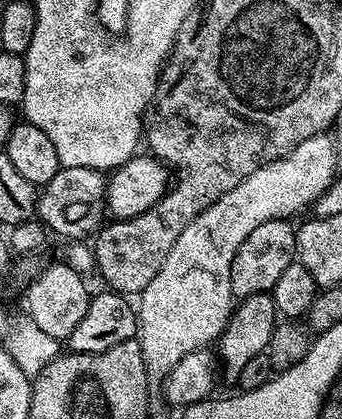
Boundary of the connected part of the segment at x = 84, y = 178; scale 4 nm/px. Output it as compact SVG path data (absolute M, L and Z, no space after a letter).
M61 166L54 180L50 180L39 191L36 214L53 235L61 234L67 240L91 239L106 222L105 171Z

